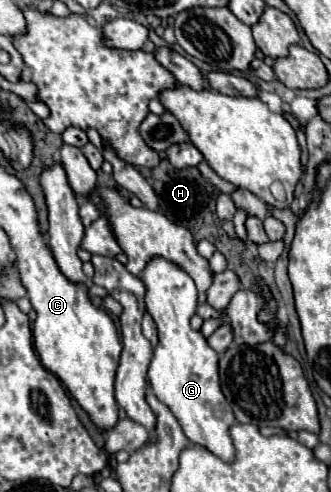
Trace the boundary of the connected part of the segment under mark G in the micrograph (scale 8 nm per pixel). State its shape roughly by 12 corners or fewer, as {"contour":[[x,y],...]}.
{"contour":[[152,257],[140,273],[158,327],[154,395],[184,435],[234,459],[218,355],[190,327],[194,279]]}

